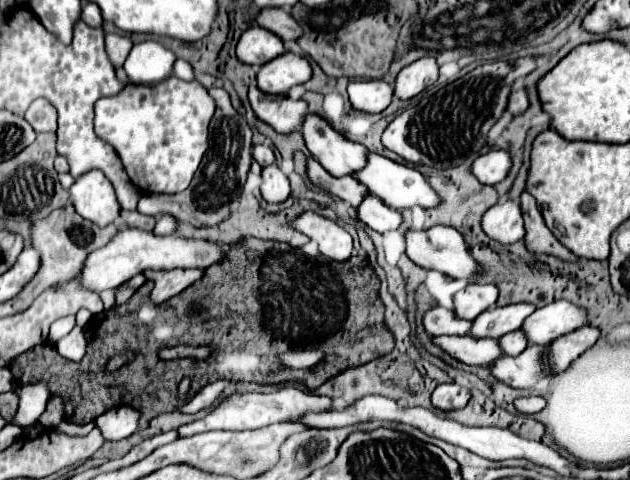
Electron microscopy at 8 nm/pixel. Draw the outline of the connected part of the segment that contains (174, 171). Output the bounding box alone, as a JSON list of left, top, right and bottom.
[94,80,214,194]

